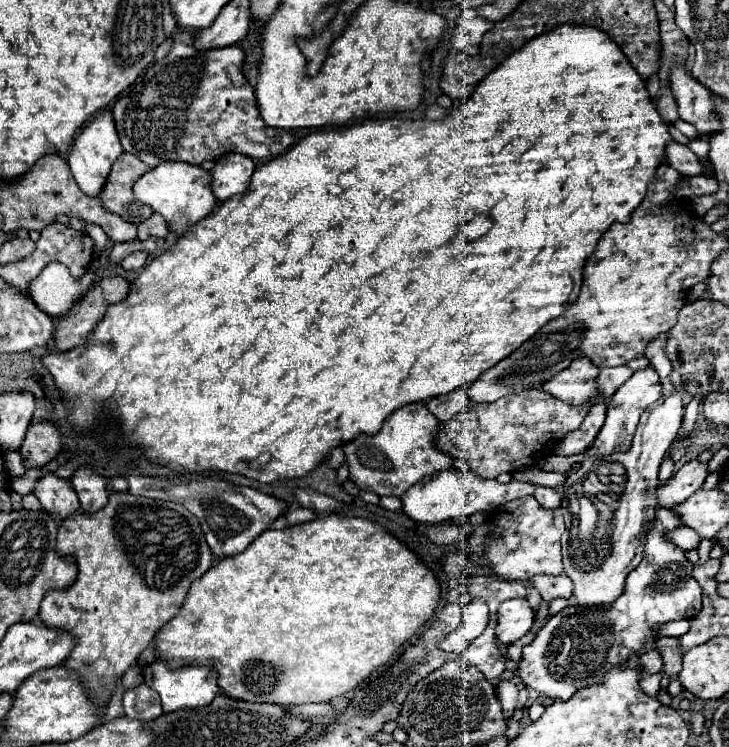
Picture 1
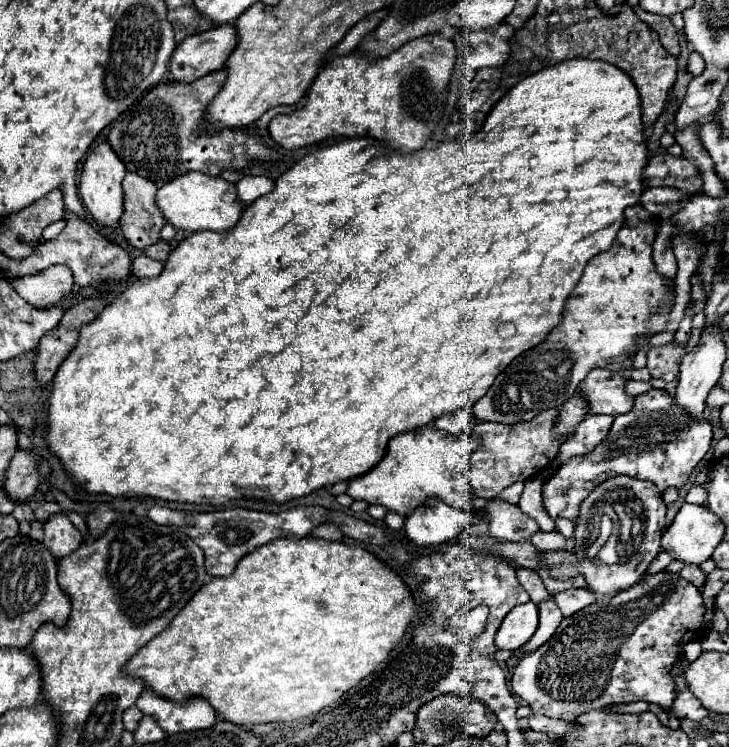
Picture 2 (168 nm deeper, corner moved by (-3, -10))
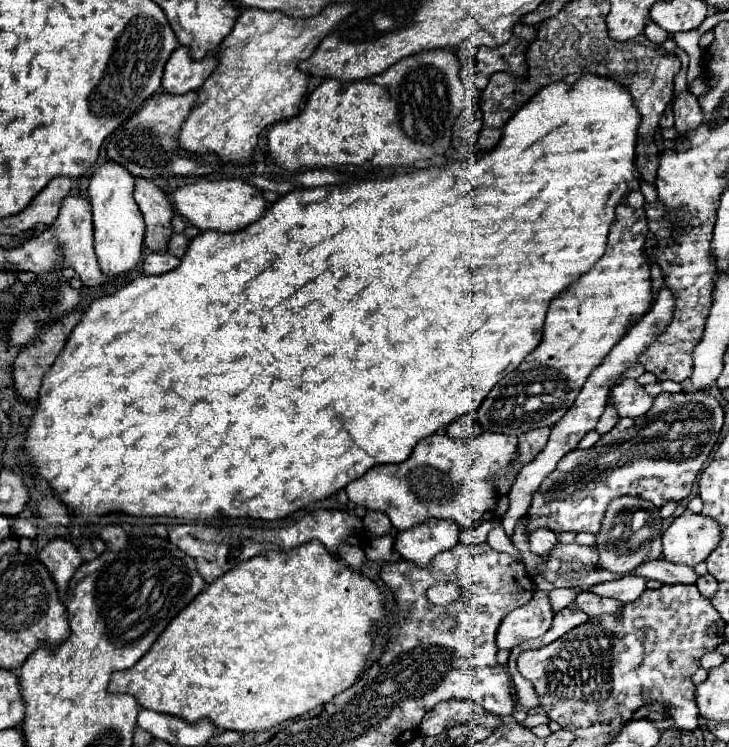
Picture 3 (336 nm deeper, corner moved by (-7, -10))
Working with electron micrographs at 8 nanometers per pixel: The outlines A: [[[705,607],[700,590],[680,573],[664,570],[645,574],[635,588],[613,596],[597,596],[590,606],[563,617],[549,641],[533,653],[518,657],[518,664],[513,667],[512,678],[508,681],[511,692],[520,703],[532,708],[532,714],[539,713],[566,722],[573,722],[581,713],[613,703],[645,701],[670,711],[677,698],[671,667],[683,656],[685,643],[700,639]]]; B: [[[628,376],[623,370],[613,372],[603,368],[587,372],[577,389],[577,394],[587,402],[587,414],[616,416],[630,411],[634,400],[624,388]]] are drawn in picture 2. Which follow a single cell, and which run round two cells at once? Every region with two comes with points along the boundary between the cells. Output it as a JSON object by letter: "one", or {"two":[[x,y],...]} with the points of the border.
{"A":"one","B":"one"}

